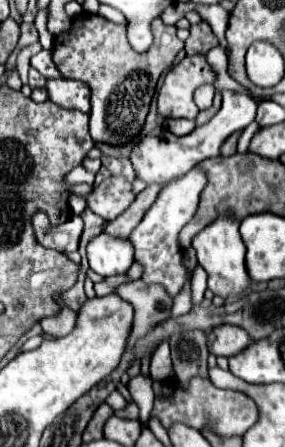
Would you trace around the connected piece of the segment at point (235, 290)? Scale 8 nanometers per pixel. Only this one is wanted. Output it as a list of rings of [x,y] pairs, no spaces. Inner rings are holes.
[[[218,218],[218,222],[210,224],[208,228],[204,228],[202,232],[198,232],[192,240],[192,246],[198,254],[198,262],[202,264],[202,268],[208,274],[208,288],[216,294],[222,296],[224,300],[230,296],[238,296],[242,292],[246,292],[246,288],[250,286],[250,276],[244,268],[244,254],[246,254],[246,246],[240,238],[238,232],[238,222],[230,220],[230,218]]]

